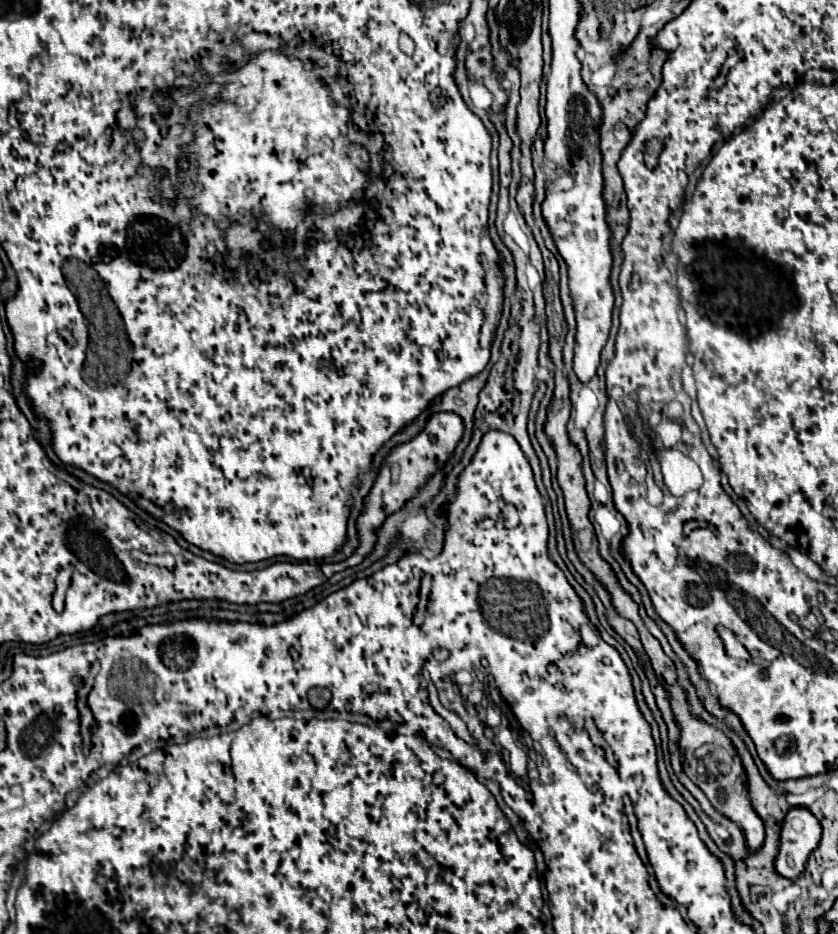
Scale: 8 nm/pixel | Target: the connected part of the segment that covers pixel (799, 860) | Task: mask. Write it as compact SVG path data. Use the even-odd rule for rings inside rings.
M791 808L785 816L781 846L775 868L781 876L789 880L797 880L809 860L809 854L821 842L821 822L807 808Z

